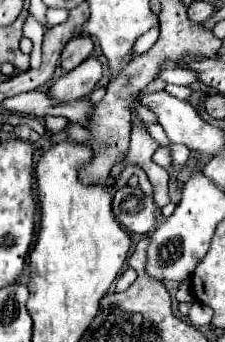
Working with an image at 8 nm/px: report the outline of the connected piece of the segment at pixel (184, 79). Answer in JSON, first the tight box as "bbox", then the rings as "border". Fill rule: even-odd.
{"bbox":[156,68,196,86],"border":[[[176,68],[176,70],[162,70],[156,78],[168,82],[168,84],[182,84],[182,86],[188,86],[192,82],[196,82],[196,74],[188,72],[188,70],[182,70],[182,68]]]}

